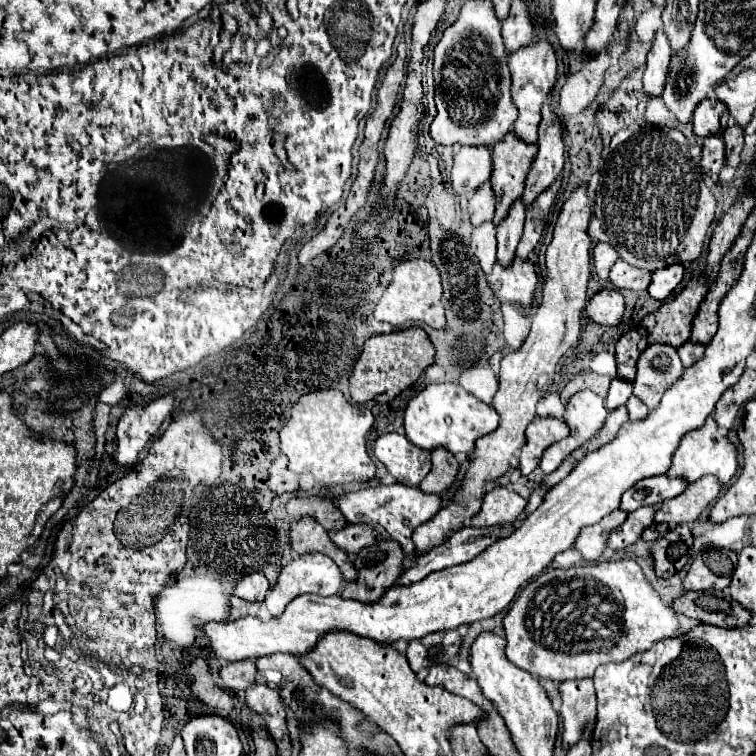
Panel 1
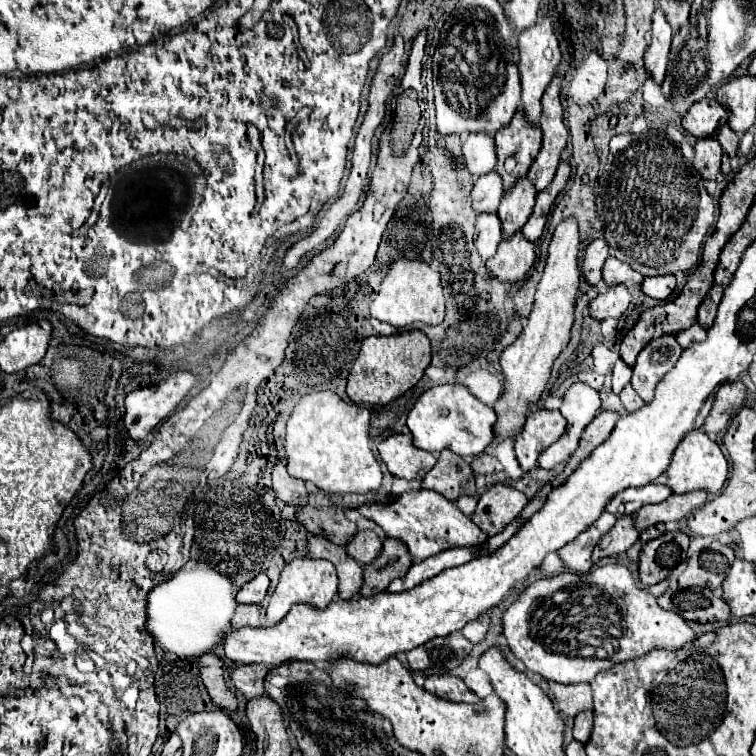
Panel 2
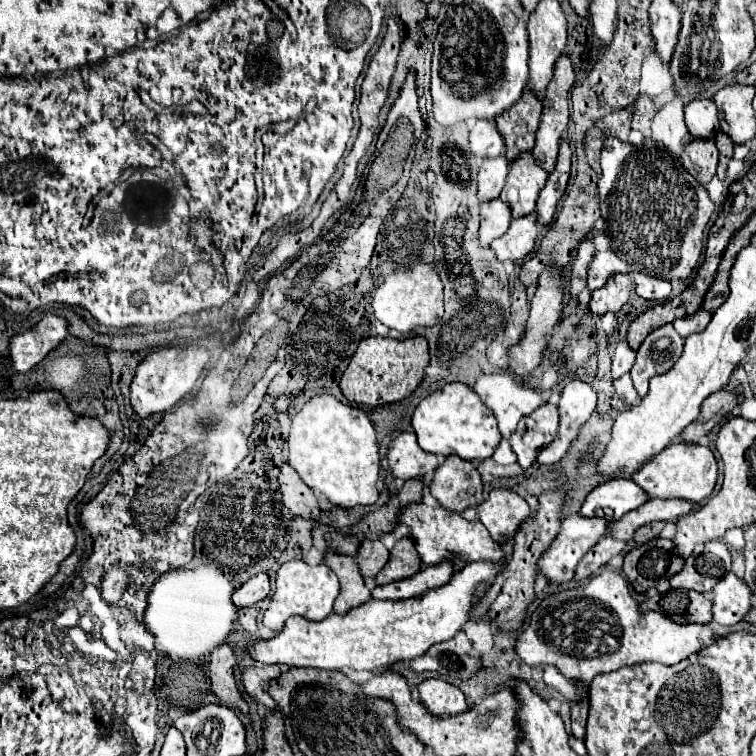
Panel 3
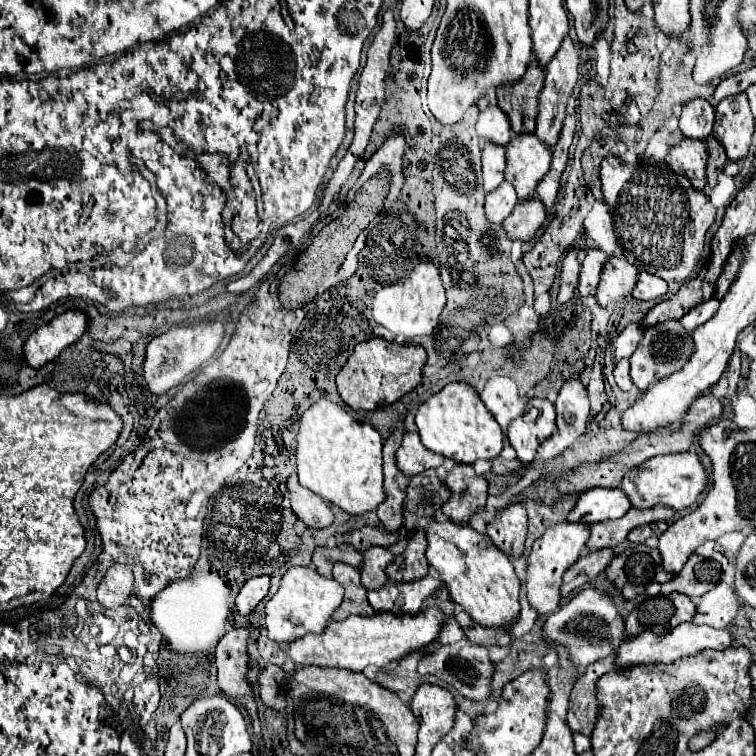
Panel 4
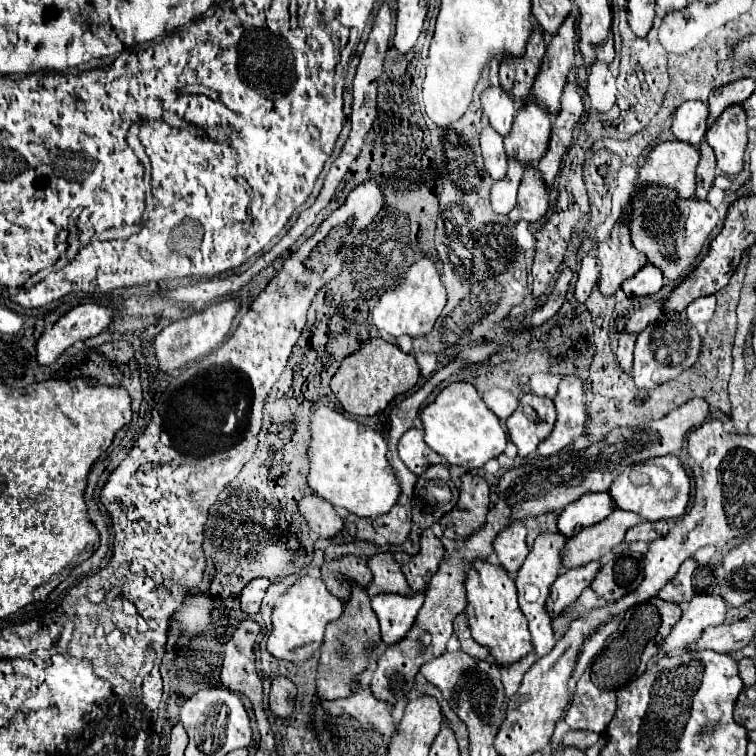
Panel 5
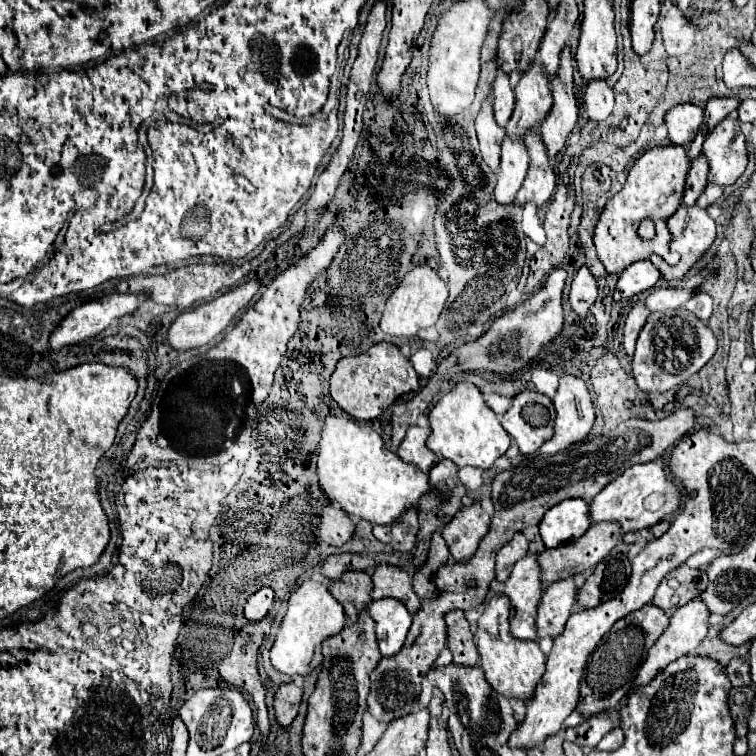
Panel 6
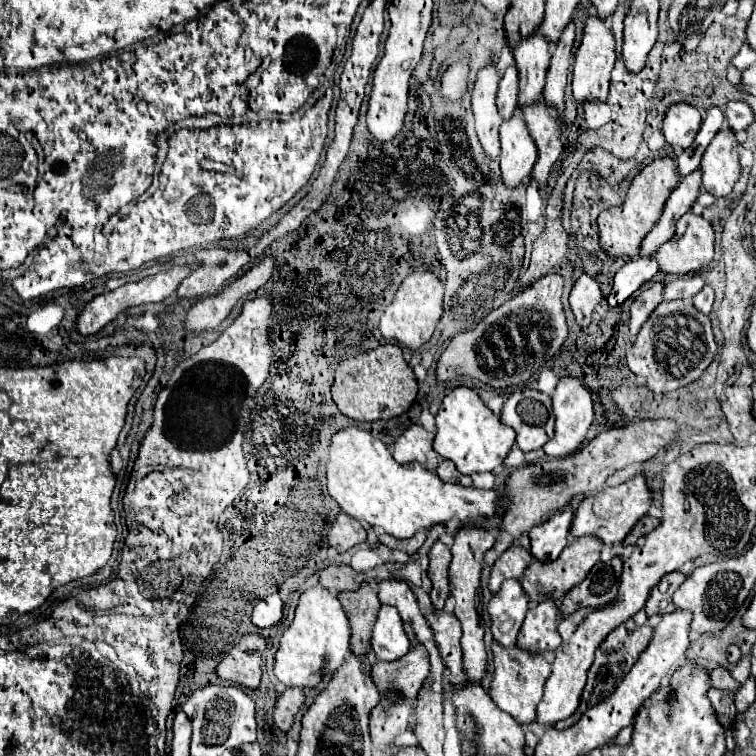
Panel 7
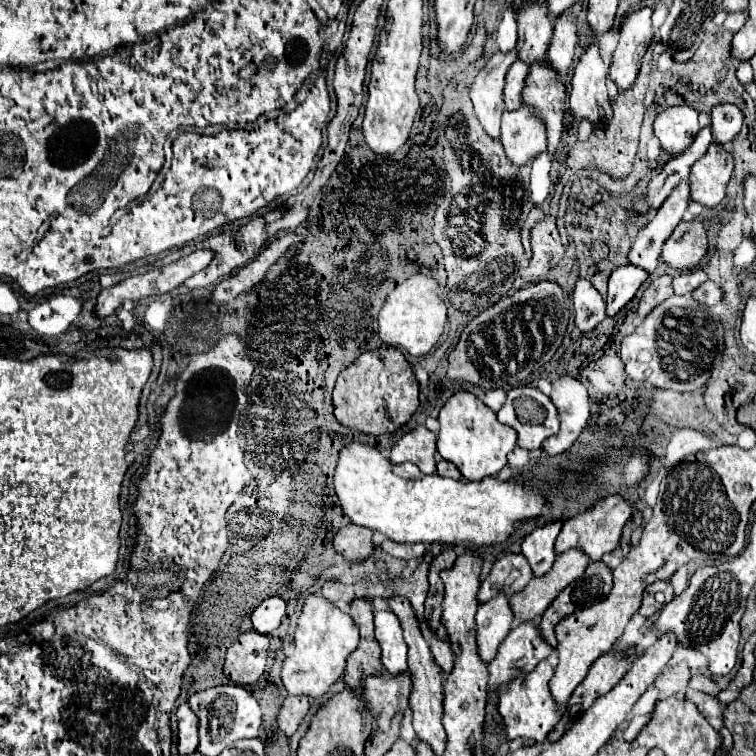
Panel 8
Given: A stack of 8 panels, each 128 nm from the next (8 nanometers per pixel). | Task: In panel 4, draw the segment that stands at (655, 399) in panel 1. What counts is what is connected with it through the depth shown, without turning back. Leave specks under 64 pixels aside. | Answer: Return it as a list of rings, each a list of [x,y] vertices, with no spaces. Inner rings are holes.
[[[668,320],[664,324],[656,324],[656,328],[650,326],[644,332],[644,338],[640,340],[638,348],[634,350],[634,354],[630,358],[630,376],[636,384],[636,388],[640,388],[644,392],[656,380],[662,380],[662,378],[678,372],[688,362],[692,352],[694,352],[692,334],[684,332],[680,320]]]

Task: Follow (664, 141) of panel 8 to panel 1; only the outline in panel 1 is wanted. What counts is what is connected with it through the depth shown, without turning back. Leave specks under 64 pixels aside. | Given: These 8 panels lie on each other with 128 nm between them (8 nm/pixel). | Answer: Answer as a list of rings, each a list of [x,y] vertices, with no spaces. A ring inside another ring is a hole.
[[[706,98],[696,106],[696,112],[692,116],[694,134],[702,138],[722,134],[728,126],[728,118],[728,108],[720,100]]]

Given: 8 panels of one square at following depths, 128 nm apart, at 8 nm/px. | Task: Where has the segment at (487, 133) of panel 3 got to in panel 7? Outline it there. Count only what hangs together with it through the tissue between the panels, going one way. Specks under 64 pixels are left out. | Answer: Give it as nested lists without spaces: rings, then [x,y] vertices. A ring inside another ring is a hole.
[[[508,66],[500,80],[496,104],[498,104],[498,112],[502,114],[504,120],[508,120],[514,114],[514,110],[518,108],[518,72],[514,66]]]

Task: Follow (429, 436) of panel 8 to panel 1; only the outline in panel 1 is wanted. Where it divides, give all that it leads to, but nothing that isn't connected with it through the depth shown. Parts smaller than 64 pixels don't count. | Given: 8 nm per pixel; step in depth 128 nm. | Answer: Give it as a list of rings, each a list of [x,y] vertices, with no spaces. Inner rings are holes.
[[[398,432],[380,436],[374,444],[374,454],[386,470],[406,486],[418,486],[432,468],[430,452],[414,446]]]

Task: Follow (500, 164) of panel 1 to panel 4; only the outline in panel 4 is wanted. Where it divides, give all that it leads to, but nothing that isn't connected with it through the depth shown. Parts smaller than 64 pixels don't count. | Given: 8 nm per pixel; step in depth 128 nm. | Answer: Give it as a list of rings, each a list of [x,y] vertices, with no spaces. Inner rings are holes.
[[[532,60],[526,68],[526,74],[510,86],[498,88],[498,104],[508,114],[512,130],[534,132],[536,116],[538,116],[538,94],[544,84],[544,68],[538,60]]]

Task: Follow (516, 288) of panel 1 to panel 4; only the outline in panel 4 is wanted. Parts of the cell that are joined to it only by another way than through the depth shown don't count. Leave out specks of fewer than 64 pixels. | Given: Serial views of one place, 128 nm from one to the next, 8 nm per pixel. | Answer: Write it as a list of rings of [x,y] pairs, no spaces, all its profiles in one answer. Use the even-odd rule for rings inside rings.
[[[538,198],[518,202],[514,212],[504,220],[504,230],[512,240],[528,242],[546,220],[546,208]]]

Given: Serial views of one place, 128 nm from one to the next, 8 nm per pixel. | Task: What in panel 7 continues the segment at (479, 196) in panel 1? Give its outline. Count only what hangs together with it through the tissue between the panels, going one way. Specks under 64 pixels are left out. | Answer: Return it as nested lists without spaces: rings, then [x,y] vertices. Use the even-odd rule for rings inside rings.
[[[484,66],[476,74],[476,82],[472,88],[472,110],[476,118],[478,138],[490,158],[500,156],[498,128],[504,122],[496,108],[496,90],[502,74],[494,66]]]

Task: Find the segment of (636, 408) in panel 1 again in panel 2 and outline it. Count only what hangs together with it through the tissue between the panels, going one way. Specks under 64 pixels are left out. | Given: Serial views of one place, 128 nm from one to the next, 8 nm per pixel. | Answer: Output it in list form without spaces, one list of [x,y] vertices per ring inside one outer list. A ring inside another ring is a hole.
[[[626,384],[618,396],[620,396],[620,400],[622,400],[622,404],[624,404],[624,408],[628,412],[634,412],[636,408],[642,408],[644,406],[644,400],[634,392],[634,388],[630,384]]]

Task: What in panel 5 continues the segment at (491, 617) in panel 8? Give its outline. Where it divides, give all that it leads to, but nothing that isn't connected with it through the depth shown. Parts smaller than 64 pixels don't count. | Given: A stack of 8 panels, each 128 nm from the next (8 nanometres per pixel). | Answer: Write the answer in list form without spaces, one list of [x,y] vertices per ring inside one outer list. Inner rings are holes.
[[[558,532],[540,534],[534,540],[534,546],[532,546],[530,554],[526,556],[524,564],[518,570],[518,582],[516,582],[518,604],[520,604],[520,610],[524,612],[524,616],[528,620],[528,626],[530,626],[530,632],[532,632],[532,644],[534,644],[534,650],[536,650],[538,656],[546,656],[556,644],[554,634],[552,634],[552,626],[550,626],[550,618],[544,612],[544,602],[548,598],[552,582],[560,574],[560,548],[564,548],[564,544],[566,544],[566,538],[560,536]]]

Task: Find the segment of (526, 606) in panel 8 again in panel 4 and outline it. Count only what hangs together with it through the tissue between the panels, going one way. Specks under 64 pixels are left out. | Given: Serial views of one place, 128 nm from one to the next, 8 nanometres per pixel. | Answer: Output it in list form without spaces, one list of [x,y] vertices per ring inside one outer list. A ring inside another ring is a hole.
[[[630,508],[622,518],[618,520],[606,520],[590,526],[590,538],[588,538],[588,552],[600,550],[600,548],[614,548],[620,542],[626,540],[628,532],[642,524],[652,524],[658,520],[670,520],[674,512],[668,512],[668,508],[650,508],[648,512],[640,512],[636,508]]]

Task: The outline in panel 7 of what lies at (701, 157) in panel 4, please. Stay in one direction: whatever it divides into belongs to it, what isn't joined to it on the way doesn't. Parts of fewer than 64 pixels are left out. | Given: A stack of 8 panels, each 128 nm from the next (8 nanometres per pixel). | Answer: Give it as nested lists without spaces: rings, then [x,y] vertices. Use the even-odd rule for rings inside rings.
[[[660,158],[648,164],[630,184],[626,194],[626,202],[618,208],[610,208],[608,212],[600,214],[598,228],[600,228],[600,248],[610,256],[636,256],[638,246],[644,236],[654,228],[660,212],[664,210],[664,202],[668,200],[670,192],[676,188],[676,164],[674,158]]]

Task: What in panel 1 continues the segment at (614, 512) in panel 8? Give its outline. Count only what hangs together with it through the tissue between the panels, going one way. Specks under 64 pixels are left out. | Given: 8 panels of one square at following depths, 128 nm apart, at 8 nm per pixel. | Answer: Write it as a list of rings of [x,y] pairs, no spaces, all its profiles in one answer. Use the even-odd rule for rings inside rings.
[[[710,416],[710,418],[706,420],[704,428],[698,428],[696,432],[690,432],[688,436],[684,436],[684,440],[680,442],[680,448],[674,452],[674,458],[672,458],[672,466],[670,466],[670,470],[668,470],[668,476],[670,476],[670,478],[680,478],[680,480],[692,484],[692,482],[696,482],[698,478],[706,476],[706,474],[712,474],[712,476],[716,476],[722,484],[728,484],[736,470],[738,470],[736,448],[734,448],[724,436],[718,434],[716,422],[714,422],[712,416]]]

